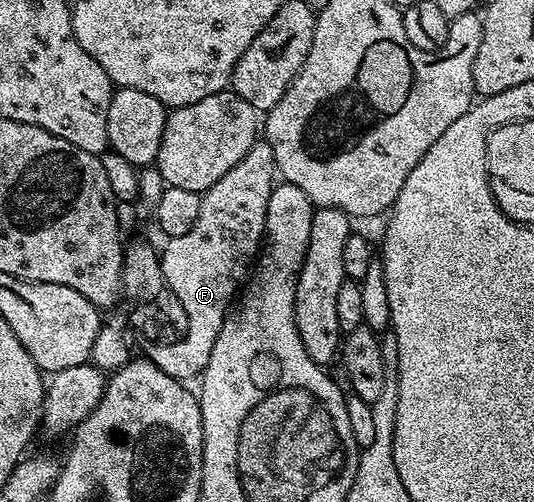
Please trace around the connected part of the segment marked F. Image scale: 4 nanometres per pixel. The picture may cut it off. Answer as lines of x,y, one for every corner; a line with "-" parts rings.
266,138
256,139
255,144
245,154
245,158
241,158
241,162
237,162
237,166
229,170
229,174
217,178
217,182
213,182
213,186
202,193
201,214
197,214
197,222
193,222
193,226
186,234
170,237
166,241
167,245
161,248
163,283
169,289
170,295
181,302
181,307
189,318
189,330
178,342
155,346
159,348
149,352
150,360
158,368
165,370
169,378
191,382
194,376
195,379
202,377
203,371
209,366
209,354
213,354
217,334
221,334
221,326
232,311
233,301
241,285
248,279
253,261
260,255
267,230
269,198
276,183
277,169
273,158
273,146

